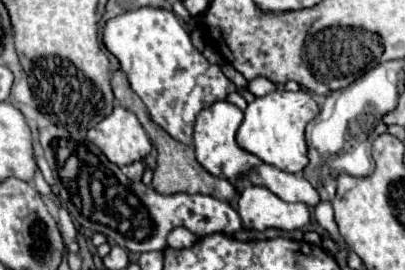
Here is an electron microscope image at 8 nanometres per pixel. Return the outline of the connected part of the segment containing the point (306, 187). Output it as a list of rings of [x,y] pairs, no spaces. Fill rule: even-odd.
[[[265,163],[259,165],[257,169],[249,171],[247,173],[247,179],[253,185],[267,187],[269,191],[273,191],[283,201],[305,203],[307,207],[315,207],[321,201],[317,189],[305,177],[299,177],[299,175],[293,175],[293,173],[287,173],[287,171],[281,171],[277,167],[265,165]]]

